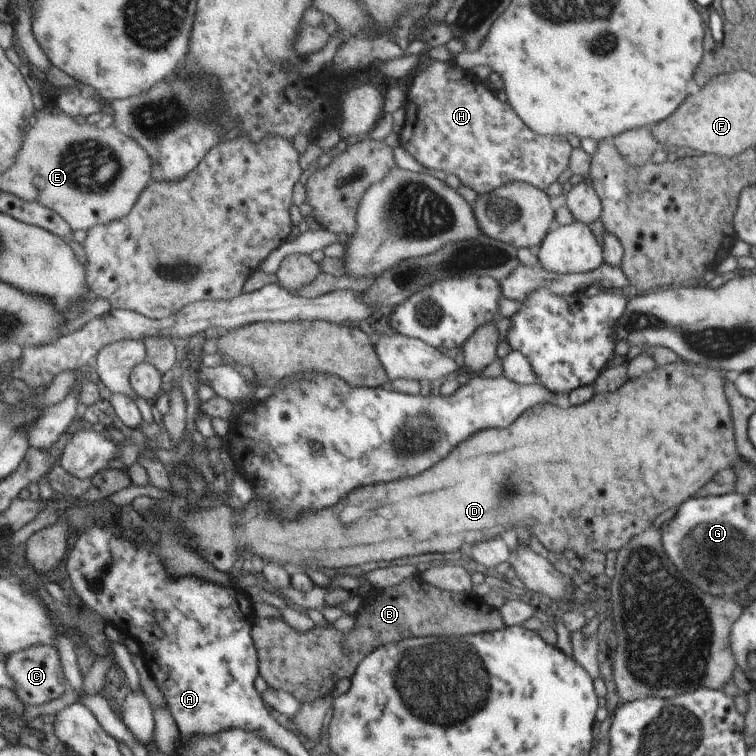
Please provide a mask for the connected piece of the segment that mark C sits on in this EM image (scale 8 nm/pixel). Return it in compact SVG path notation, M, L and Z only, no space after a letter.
M32 647L5 658L5 668L16 686L15 692L24 704L47 704L55 700L67 690L67 680L63 675L61 660L56 648Z

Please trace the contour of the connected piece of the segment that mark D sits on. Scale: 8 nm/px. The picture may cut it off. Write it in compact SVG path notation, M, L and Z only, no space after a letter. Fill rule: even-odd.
M671 363L663 366L656 366L651 372L645 372L638 378L631 378L615 391L605 393L595 393L588 402L580 406L569 406L569 408L559 408L555 403L548 403L547 405L538 405L533 409L528 409L523 412L513 424L509 424L507 428L489 428L475 432L473 436L469 436L469 440L463 440L461 444L457 444L457 448L453 448L453 452L449 452L449 456L445 456L445 460L439 460L437 464L433 464L429 470L417 474L415 478L403 478L403 480L395 480L395 482L385 482L385 484L373 484L373 486L365 486L365 488L357 488L353 492L349 492L349 496L345 496L345 500L339 500L335 506L331 508L321 508L317 512L303 512L293 520L285 520L279 518L271 512L271 504L261 500L261 498L253 498L249 500L243 508L241 506L211 506L211 508L193 508L193 510L185 510L181 516L172 513L173 518L173 536L185 544L189 550L197 552L205 562L213 564L213 567L222 572L231 570L231 566L235 564L237 556L241 556L243 552L251 552L255 556L264 559L265 563L274 563L278 566L283 566L285 570L289 568L292 572L303 571L307 566L323 566L323 568L347 568L348 566L362 565L368 562L389 562L394 559L405 558L409 556L418 556L424 553L447 553L458 550L460 547L473 548L473 544L490 540L494 537L499 537L499 532L503 528L509 526L525 526L531 535L536 536L537 540L547 549L547 551L554 551L561 553L564 548L573 549L577 552L577 556L585 556L585 553L591 551L600 551L605 554L611 550L619 551L630 539L633 534L639 534L645 531L649 526L655 522L662 512L665 512L672 506L681 505L683 501L694 497L697 490L719 470L731 468L733 464L741 462L739 454L735 452L735 444L733 444L733 426L731 426L731 418L729 418L729 406L727 400L723 396L721 390L723 382L719 371L711 369L706 366L699 366L691 364ZM577 524L583 524L585 528L591 524L591 528L595 528L595 524L603 524L609 530L577 530Z

